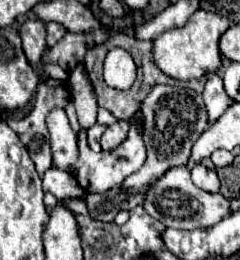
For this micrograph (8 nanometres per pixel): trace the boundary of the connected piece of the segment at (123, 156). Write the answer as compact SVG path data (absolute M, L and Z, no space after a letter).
M86 130L78 132L80 158L74 172L76 182L82 190L88 192L106 192L114 186L120 186L124 178L134 174L146 160L146 148L140 136L136 148L114 148L110 152L92 152L86 142Z

